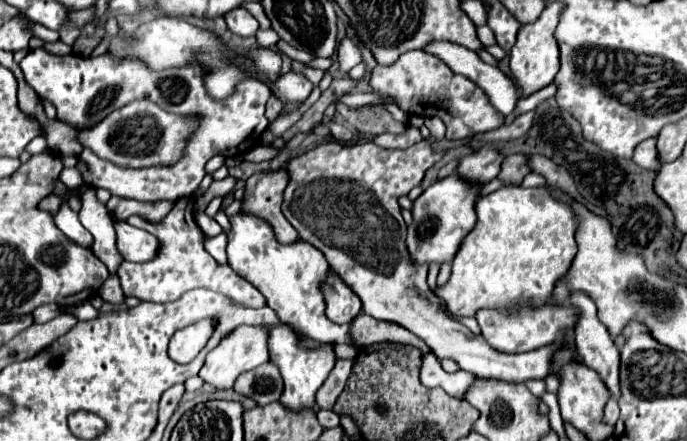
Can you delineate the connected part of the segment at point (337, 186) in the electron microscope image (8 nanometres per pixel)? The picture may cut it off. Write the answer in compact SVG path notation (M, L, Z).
M428 139L394 151L374 143L356 147L336 143L322 145L290 161L282 213L298 231L300 241L324 253L330 269L360 297L366 315L402 325L418 335L438 359L450 357L464 371L478 377L506 383L524 383L528 379L544 381L548 375L556 375L552 361L562 343L518 355L492 349L482 335L474 335L444 315L438 297L426 285L426 265L416 265L406 249L406 223L398 199L418 187L426 171L444 154L445 151L436 153Z

